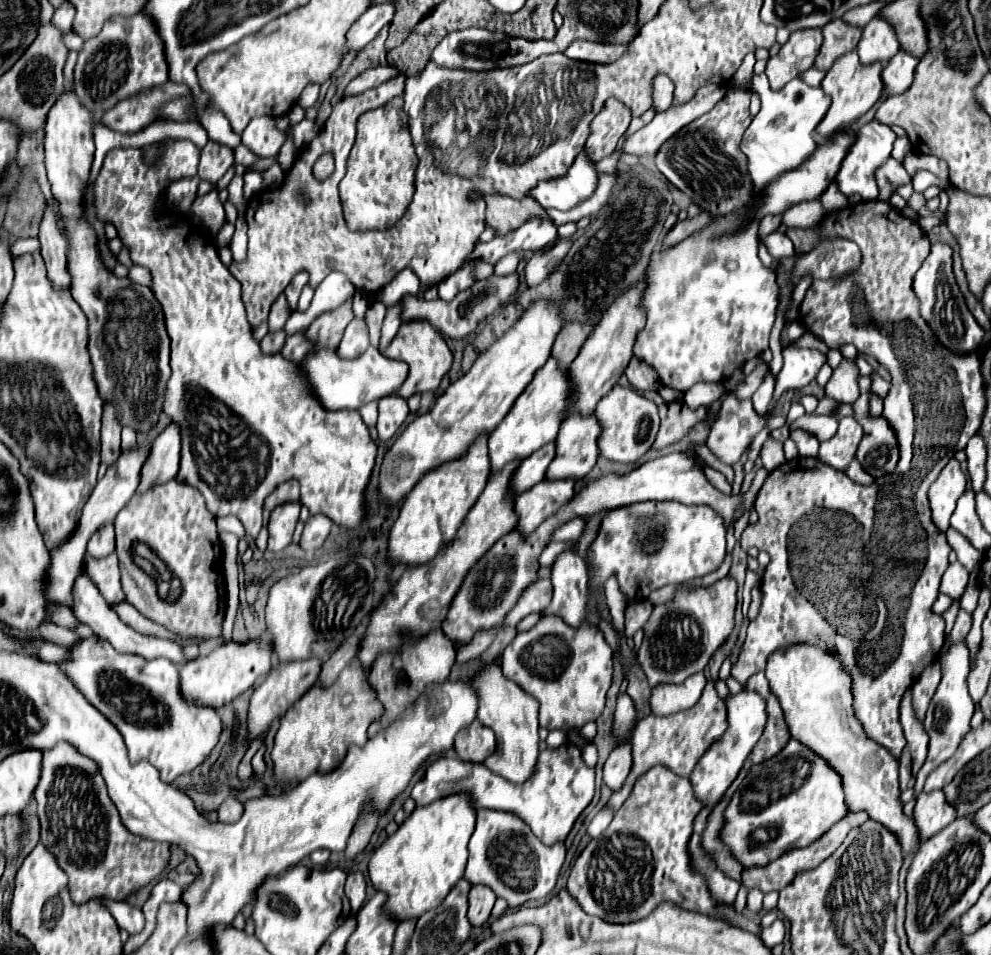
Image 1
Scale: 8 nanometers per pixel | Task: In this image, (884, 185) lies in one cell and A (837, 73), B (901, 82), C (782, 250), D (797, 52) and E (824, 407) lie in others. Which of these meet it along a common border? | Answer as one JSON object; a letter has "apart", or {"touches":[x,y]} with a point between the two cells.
{"A":"apart","B":"apart","C":"apart","D":"apart","E":"apart"}

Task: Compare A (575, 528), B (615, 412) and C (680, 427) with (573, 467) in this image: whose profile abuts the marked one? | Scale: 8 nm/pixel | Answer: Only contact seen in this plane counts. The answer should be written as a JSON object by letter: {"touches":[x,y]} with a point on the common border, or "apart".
{"A":"apart","B":{"touches":[601,433]},"C":"apart"}

